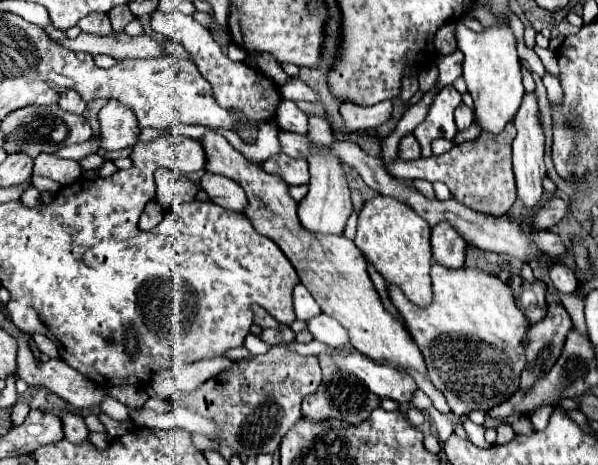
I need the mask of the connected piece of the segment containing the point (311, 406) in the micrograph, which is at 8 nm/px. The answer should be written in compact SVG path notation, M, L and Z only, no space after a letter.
M320 355L318 359L320 359L320 367L322 367L322 383L320 383L320 387L312 395L304 397L304 401L302 401L302 417L308 417L310 421L340 419L340 421L344 421L348 425L358 425L358 423L366 421L368 413L378 409L382 399L372 395L358 377L342 371L332 361L330 355Z

